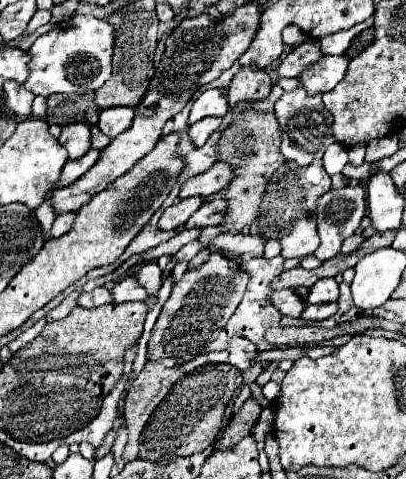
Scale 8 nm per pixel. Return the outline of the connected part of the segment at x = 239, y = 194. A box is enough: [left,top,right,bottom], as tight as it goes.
[204,108,286,234]

